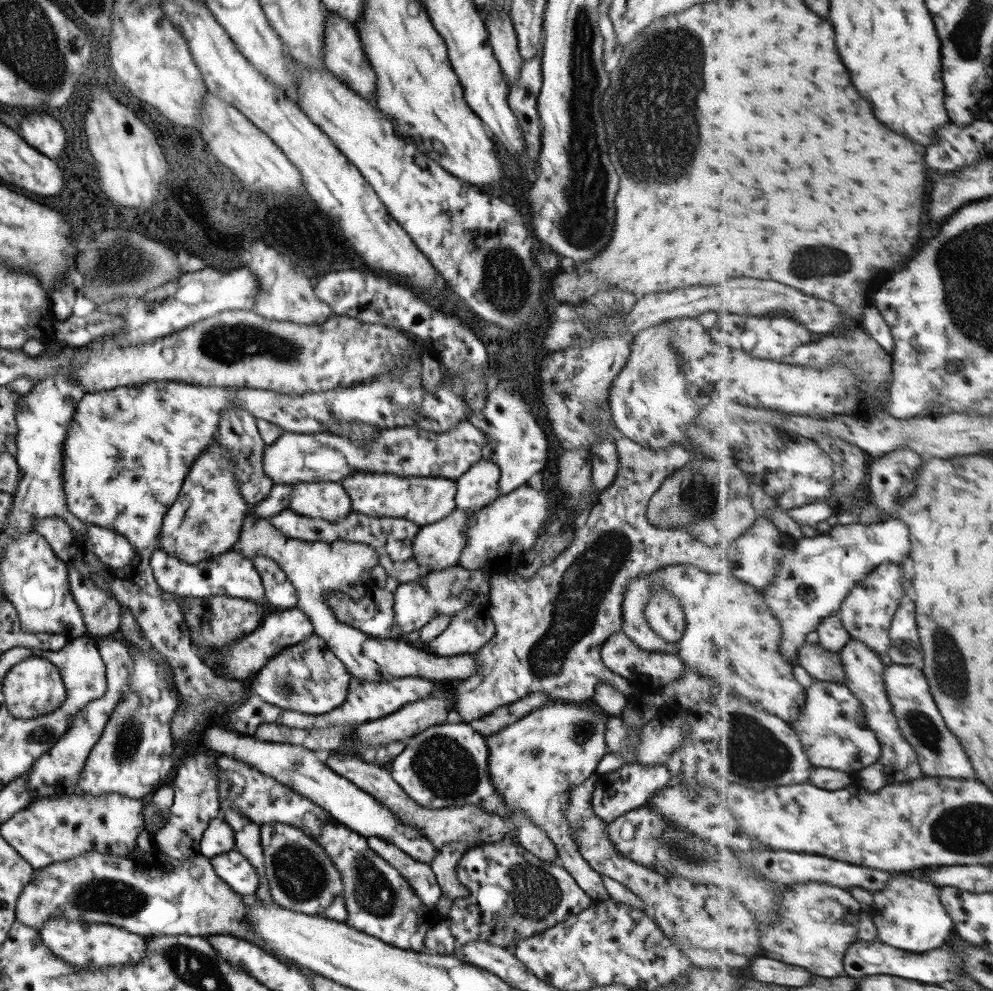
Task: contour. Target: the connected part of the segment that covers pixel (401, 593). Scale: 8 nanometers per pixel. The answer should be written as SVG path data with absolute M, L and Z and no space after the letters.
M456 565L442 570L434 570L412 582L400 583L393 593L396 626L406 636L414 630L419 631L438 615L453 617L458 614L458 611L472 604L487 607L490 600L490 576L491 573L486 570L483 570L483 574L480 576L480 570L468 571Z

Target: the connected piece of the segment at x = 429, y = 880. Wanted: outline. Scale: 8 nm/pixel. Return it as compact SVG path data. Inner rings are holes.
M367 837L367 843L376 854L400 872L425 906L435 907L441 888L429 864L414 860L394 844L380 838Z

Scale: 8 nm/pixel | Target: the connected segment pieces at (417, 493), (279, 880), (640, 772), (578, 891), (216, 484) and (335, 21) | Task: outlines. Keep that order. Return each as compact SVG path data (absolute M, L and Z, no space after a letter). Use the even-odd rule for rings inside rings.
M358 474L340 482L352 502L352 511L369 517L403 518L423 527L447 517L456 507L454 481L433 477Z
M262 824L259 831L265 858L266 880L275 904L291 912L346 922L348 912L342 877L322 845L290 824Z
M624 763L620 768L599 774L594 792L590 801L594 813L604 822L612 822L613 819L630 812L634 808L644 806L656 792L668 788L668 782L673 774L664 764L643 765L642 763Z
M512 840L476 846L465 852L456 865L456 878L464 886L465 894L453 901L447 919L451 934L462 945L484 941L513 949L520 940L553 929L556 924L568 919L568 916L591 908L594 902L559 862L544 861Z
M218 442L194 462L180 495L164 515L160 550L187 564L197 564L234 549L249 506L240 495L232 467L231 457Z
M325 10L325 13L327 17L326 24L324 24L324 56L322 57L324 57L326 69L356 94L375 103L374 92L377 88L377 77L372 65L368 63L368 57L362 48L358 30L355 26L350 25L348 20L340 18L335 13L330 13L328 10Z

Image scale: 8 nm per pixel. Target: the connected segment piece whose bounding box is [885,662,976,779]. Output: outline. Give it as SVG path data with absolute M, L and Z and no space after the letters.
M893 662L887 666L885 677L896 715L899 716L900 724L903 725L904 735L919 752L920 761L927 776L955 779L972 779L972 776L976 776L974 762L970 754L966 752L964 744L960 742L960 738L956 738L956 734L948 728L948 723L940 710L924 669Z

